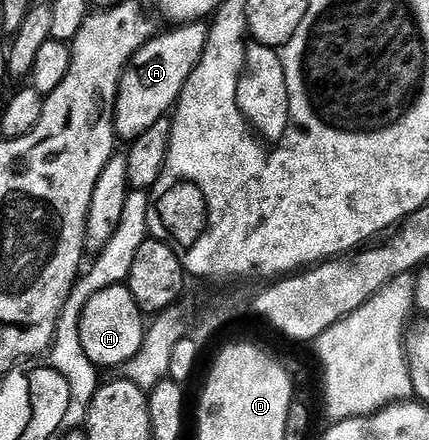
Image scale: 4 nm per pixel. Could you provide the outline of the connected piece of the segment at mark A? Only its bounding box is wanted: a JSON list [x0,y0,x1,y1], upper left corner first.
[115,23,209,143]

